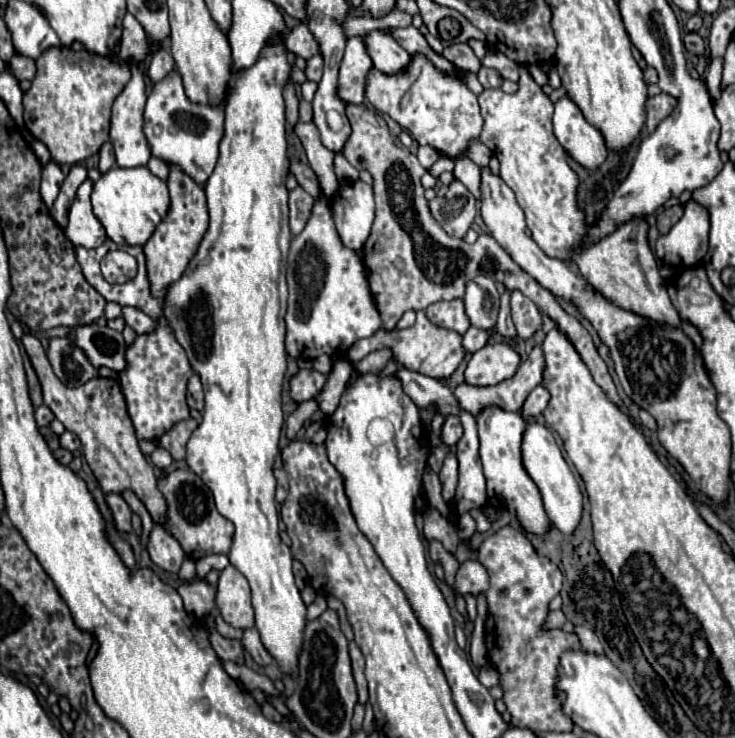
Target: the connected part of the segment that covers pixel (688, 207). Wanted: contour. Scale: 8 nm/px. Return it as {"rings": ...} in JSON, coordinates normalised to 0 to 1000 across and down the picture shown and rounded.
{"rings":[[[944,271],[931,276],[931,293],[912,309],[906,320],[893,325],[893,347],[912,363],[941,363],[963,339],[966,290]]]}

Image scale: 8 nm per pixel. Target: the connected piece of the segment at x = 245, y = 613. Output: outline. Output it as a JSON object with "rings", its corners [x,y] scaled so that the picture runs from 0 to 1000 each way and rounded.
{"rings":[[[307,767],[297,783],[294,821],[302,837],[318,851],[343,851],[346,848],[346,827],[340,818],[340,794],[335,783],[318,770]]]}

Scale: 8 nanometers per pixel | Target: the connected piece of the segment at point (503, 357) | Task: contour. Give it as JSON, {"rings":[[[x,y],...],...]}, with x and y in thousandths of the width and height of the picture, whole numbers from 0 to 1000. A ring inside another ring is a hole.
{"rings":[[[661,466],[637,491],[637,520],[672,523],[697,512],[707,496],[707,482],[694,466]]]}

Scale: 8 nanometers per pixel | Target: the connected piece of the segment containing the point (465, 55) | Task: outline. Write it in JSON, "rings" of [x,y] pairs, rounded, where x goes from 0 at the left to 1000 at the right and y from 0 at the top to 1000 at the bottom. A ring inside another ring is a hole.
{"rings":[[[612,60],[612,62],[604,65],[601,73],[612,84],[618,84],[623,92],[631,92],[631,95],[639,95],[639,98],[650,98],[653,89],[656,89],[637,60]]]}

